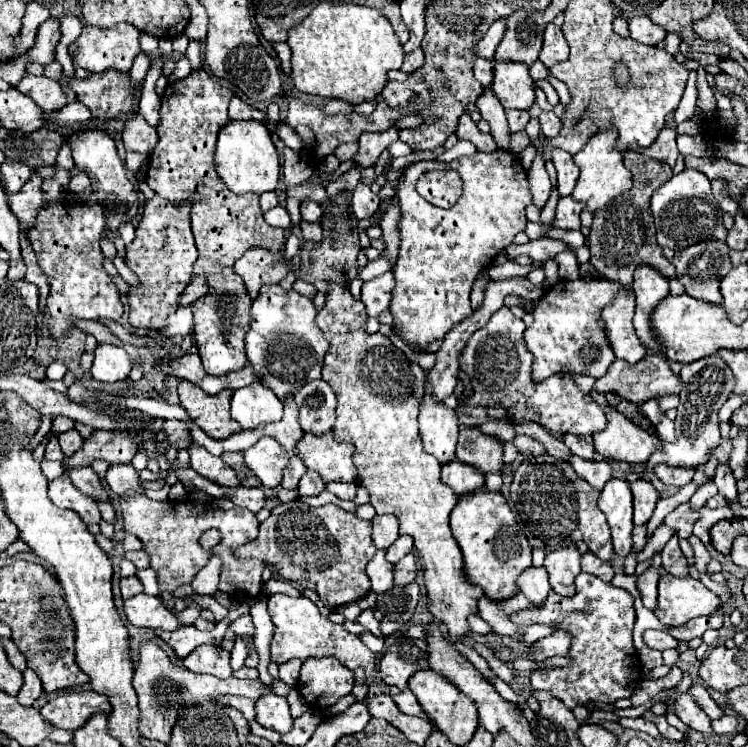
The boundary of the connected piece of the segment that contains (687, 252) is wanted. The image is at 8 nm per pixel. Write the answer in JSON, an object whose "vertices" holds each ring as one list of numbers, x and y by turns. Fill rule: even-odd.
{"vertices":[[712,239,712,241,700,241,696,245,690,245,682,251,678,251,672,259,674,267,676,267,676,277,678,281,684,285,686,295,712,303,712,305,722,305,722,293,720,293,720,281,724,279,724,275,732,269,730,257,728,257,728,245,726,241,720,239]]}

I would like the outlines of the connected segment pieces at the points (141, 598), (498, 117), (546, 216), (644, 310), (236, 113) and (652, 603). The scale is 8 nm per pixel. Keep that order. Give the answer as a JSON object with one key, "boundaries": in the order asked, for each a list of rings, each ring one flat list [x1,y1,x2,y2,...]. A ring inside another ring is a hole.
{"boundaries":[[[140,593,132,599,124,601,124,611,128,621,134,627,148,627,148,629,164,629,176,631,180,627,176,615,168,611,158,597]],[[484,89,484,93,478,97,476,105,478,105,482,119,486,119,490,123,492,135,498,143,498,149,508,149,510,131,508,131,508,125,506,125,504,107,500,105,500,99,492,93,492,89]],[[554,185,554,187,552,187,552,191,550,191,550,197,546,205,541,210,540,222,543,224,544,228,547,228,553,224,555,218,555,210,559,198,560,195,558,189,556,189,556,185]],[[640,265,634,271,634,293,636,293,636,315,634,315,634,329,644,347,650,351,660,353,660,341,656,333,650,329,650,315,666,295,668,295,668,279,650,265]],[[232,97,232,101,230,101,230,119,232,121,248,121,248,119,254,119,254,121,260,121,260,123,264,123,266,125,266,113,262,113,262,111,258,111,258,109,254,109,254,107,250,107,248,103,244,103,242,99,238,99,238,97]],[[660,553,652,555,652,565,638,577,638,589,642,593,642,601,648,609,656,609,656,597,658,597,658,579,660,579]]]}

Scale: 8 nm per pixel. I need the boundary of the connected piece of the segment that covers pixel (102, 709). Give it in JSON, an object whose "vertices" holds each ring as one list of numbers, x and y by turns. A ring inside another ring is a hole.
{"vertices":[[74,691,50,699,42,709,42,717,60,729,76,731,80,729,92,715,110,713,108,697,94,691]]}

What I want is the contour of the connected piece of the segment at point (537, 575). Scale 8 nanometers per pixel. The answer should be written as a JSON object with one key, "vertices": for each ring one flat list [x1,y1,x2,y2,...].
{"vertices":[[528,567,518,577,518,587,526,595,526,599,534,605,542,605,550,593,548,573,544,567]]}

